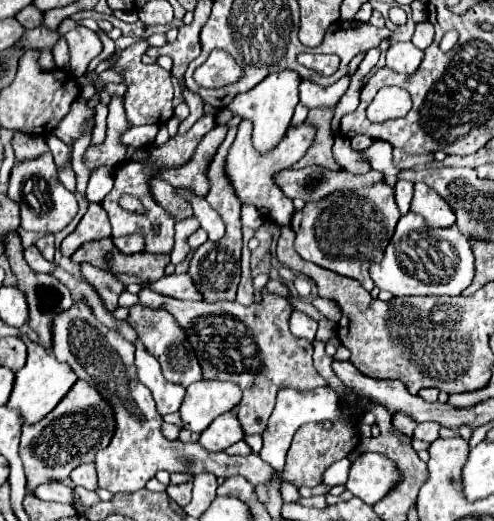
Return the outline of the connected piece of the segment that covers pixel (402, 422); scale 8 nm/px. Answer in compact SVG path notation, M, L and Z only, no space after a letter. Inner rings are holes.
M394 415L394 427L404 433L404 435L412 435L416 429L416 421L412 421L408 415Z

